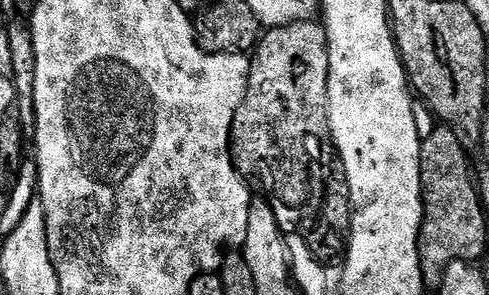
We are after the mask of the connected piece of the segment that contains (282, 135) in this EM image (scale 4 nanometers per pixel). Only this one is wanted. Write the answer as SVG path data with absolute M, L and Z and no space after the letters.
M315 20L305 21L299 24L285 25L283 28L272 28L254 45L253 55L251 59L251 73L249 74L248 93L243 99L243 107L239 110L239 119L235 121L235 140L239 140L239 164L241 162L261 162L255 160L255 152L259 152L259 156L267 156L267 152L271 148L287 148L287 144L291 144L289 148L293 148L293 144L305 144L307 138L325 138L324 133L324 96L326 95L326 67L327 55L327 30L322 23Z

